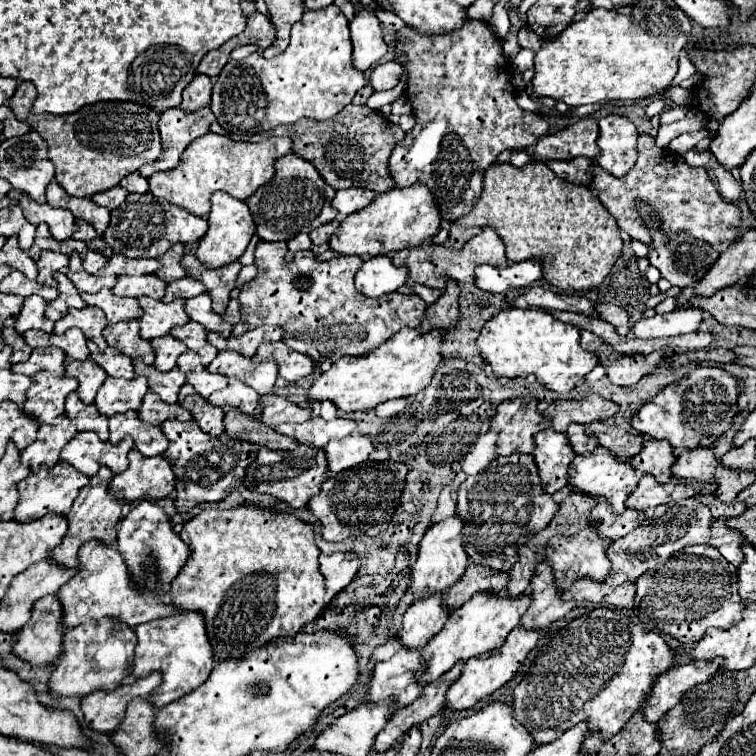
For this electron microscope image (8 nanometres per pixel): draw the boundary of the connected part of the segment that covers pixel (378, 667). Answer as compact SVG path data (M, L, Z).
M402 648L390 660L376 662L364 702L394 700L398 708L412 704L424 688L414 680L414 672L422 666L420 656L420 650Z

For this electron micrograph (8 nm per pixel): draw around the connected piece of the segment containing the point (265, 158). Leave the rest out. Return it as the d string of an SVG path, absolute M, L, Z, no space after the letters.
M206 134L192 140L180 156L180 162L170 172L156 172L148 178L150 192L166 202L188 210L194 216L206 216L210 212L210 196L218 190L246 200L254 194L262 184L270 182L274 176L274 160L276 156L290 154L290 138L264 138L256 144L252 142L232 142L220 134Z

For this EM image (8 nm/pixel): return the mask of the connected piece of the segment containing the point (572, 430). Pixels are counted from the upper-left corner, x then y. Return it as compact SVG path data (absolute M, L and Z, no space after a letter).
M570 424L564 434L568 436L568 442L576 454L590 454L596 448L596 440L592 436L586 436L584 426L580 424Z

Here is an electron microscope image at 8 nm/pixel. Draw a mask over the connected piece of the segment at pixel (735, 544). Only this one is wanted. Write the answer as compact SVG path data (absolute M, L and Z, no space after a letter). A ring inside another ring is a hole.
M716 520L712 522L712 538L710 538L710 546L718 548L718 552L734 566L742 564L742 536L738 536L738 532L726 528L724 520Z

